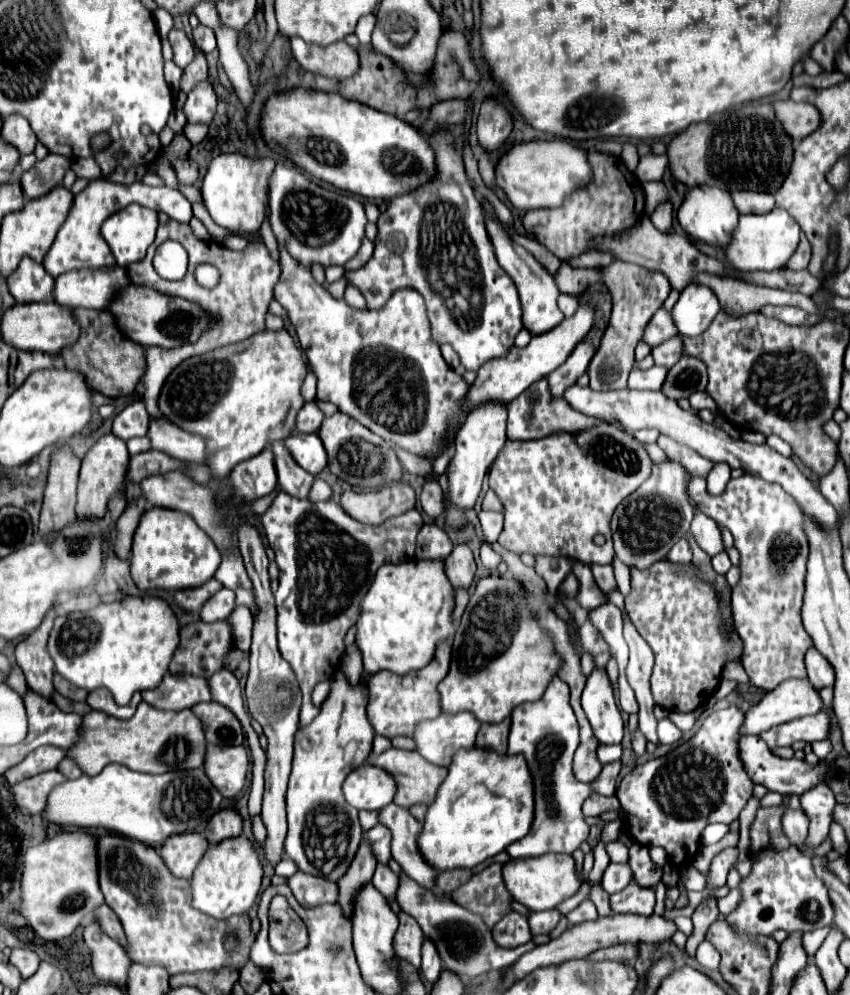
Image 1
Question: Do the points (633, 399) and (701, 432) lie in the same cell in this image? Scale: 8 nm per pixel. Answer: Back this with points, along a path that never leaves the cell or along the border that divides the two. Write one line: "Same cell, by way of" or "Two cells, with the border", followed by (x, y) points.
Same cell, by way of (655, 418)

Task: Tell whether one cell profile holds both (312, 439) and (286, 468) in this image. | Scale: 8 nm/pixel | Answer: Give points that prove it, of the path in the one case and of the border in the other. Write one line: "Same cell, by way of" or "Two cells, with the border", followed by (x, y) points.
Two cells, with the border (285, 441), (285, 448), (289, 449), (289, 454), (291, 454), (293, 460), (303, 470), (316, 477)

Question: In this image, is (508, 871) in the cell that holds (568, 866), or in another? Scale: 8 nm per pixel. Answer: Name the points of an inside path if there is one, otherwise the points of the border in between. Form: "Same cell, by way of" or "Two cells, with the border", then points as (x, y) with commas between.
Same cell, by way of (529, 875)

